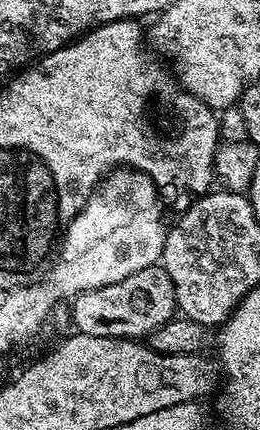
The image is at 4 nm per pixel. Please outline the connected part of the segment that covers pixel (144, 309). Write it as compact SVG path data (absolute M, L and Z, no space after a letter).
M162 265L141 269L141 273L133 273L133 277L125 277L125 281L113 285L89 289L76 295L70 307L74 330L78 334L134 340L149 337L158 327L168 323L177 311L173 281Z

